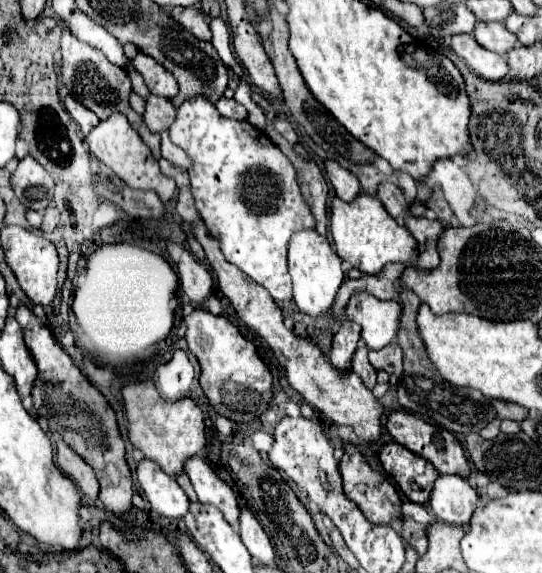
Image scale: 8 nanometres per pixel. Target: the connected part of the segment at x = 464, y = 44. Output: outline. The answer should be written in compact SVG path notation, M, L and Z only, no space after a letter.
M457 34L451 38L453 52L467 62L467 66L489 82L499 82L509 72L507 58L485 50L471 34Z

